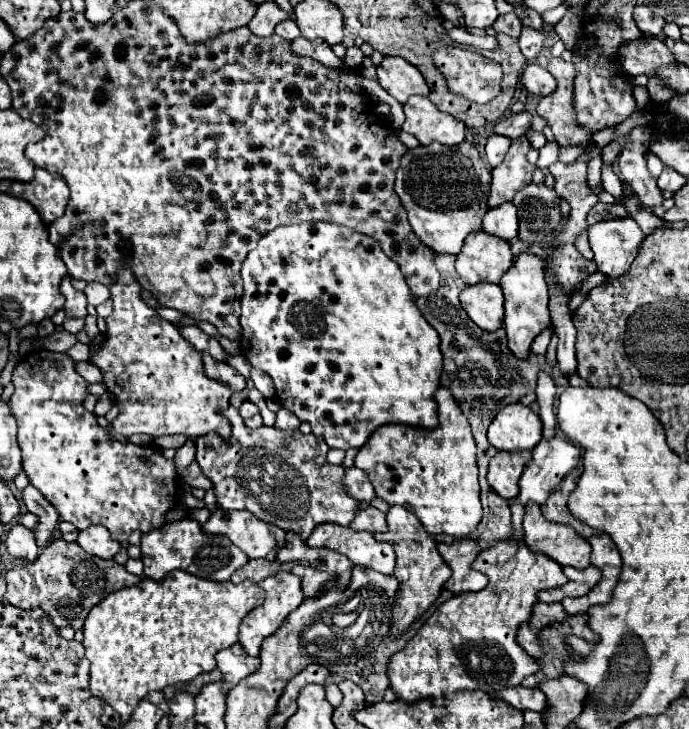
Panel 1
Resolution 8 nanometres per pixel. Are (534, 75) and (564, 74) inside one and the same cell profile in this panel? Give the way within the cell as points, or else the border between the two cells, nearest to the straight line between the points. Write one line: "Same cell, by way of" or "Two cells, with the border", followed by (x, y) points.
Two cells, with the border (537, 99), (549, 96), (557, 88), (557, 81), (553, 75), (550, 75), (545, 64)

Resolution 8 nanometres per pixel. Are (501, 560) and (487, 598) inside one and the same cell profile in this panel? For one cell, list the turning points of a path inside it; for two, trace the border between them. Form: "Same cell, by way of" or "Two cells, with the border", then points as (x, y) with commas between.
Same cell, by way of (493, 579)

